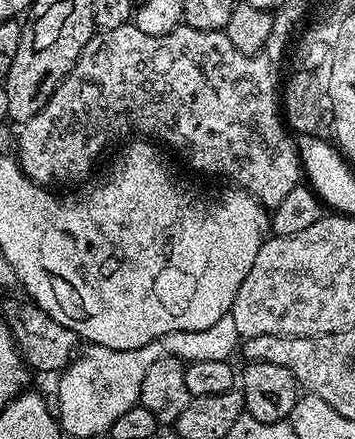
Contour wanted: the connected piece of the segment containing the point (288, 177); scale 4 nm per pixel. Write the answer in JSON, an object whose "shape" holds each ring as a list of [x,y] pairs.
{"shape":[[[134,24],[112,30],[99,30],[91,37],[89,44],[85,44],[77,64],[73,64],[73,68],[65,76],[65,80],[61,80],[61,84],[55,89],[53,96],[49,96],[45,108],[41,108],[41,112],[37,112],[37,116],[33,116],[18,127],[19,154],[17,153],[17,161],[19,166],[25,172],[25,176],[29,176],[39,186],[75,188],[86,183],[92,177],[90,174],[91,169],[95,166],[95,161],[106,152],[110,142],[118,140],[119,134],[148,134],[149,137],[156,138],[156,140],[151,139],[156,143],[164,142],[165,145],[172,146],[172,148],[167,148],[174,151],[180,159],[183,157],[193,169],[200,170],[203,174],[220,174],[223,178],[232,178],[235,181],[232,183],[238,189],[246,190],[248,194],[252,194],[261,205],[273,208],[277,204],[281,204],[281,200],[285,200],[286,194],[293,192],[295,186],[300,185],[304,173],[303,166],[299,163],[299,148],[296,139],[293,137],[292,131],[285,125],[285,118],[281,113],[279,70],[275,67],[274,60],[266,58],[266,56],[267,54],[263,52],[246,55],[245,52],[239,51],[237,44],[233,44],[233,41],[222,30],[198,30],[186,24],[173,28],[173,32],[169,32],[165,36],[149,36],[148,33],[141,32],[141,28],[137,28]]]}

